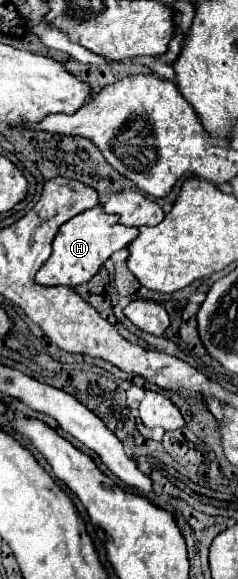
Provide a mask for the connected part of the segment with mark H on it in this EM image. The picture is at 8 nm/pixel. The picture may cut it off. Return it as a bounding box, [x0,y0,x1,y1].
[36,205,138,287]

